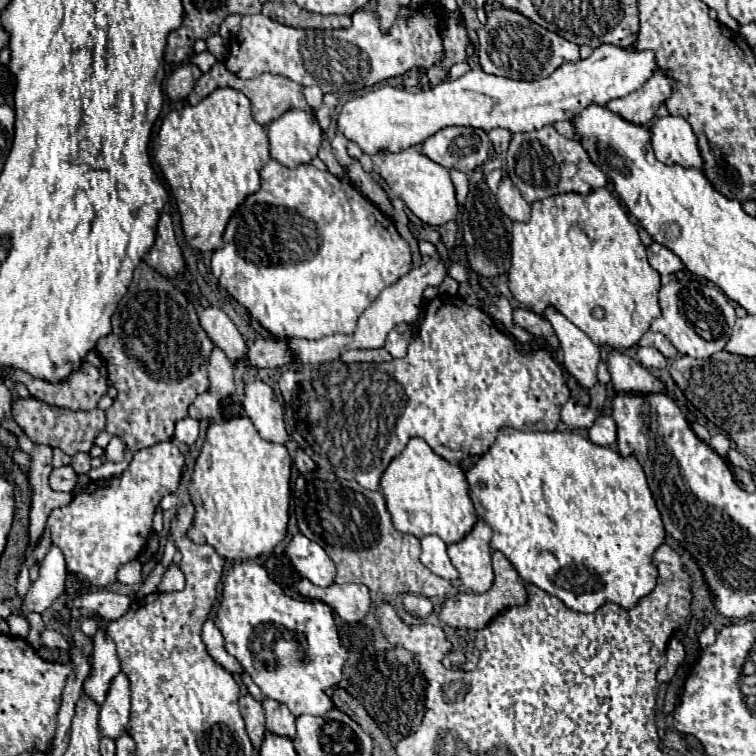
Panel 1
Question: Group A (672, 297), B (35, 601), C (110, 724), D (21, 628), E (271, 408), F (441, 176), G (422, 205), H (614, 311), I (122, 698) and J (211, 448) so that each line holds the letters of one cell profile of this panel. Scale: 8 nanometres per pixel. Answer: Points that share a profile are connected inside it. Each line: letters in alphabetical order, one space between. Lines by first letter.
A
B
C I
D
E
F G
H
J

